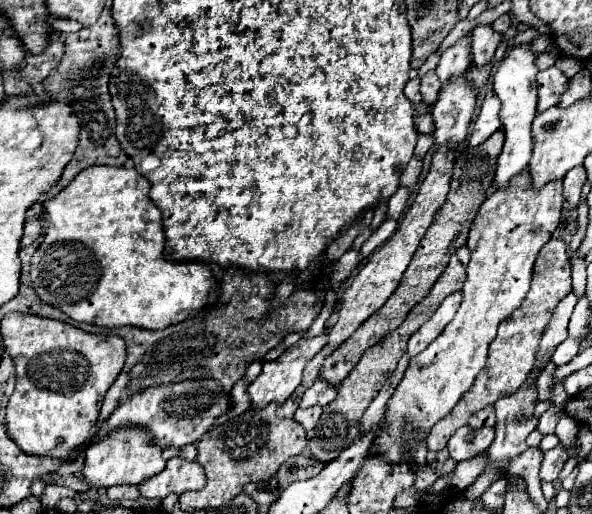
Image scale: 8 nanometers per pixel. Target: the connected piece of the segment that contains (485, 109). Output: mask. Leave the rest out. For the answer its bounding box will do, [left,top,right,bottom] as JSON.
[469,96,501,146]

